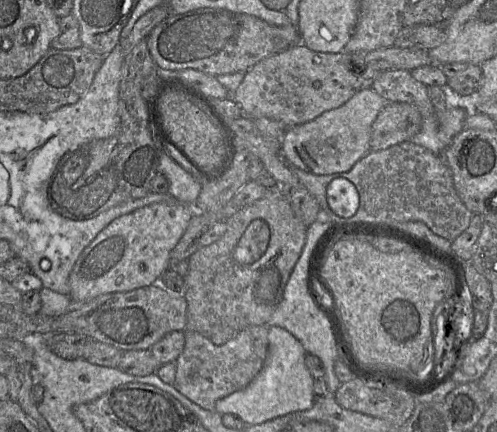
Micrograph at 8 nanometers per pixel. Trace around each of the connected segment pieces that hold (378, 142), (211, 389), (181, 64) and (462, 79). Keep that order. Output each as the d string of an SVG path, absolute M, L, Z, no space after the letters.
M387 103L372 125L370 152L411 142L421 126L422 116L416 107L407 103Z
M267 325L249 326L225 344L215 345L200 333L185 329L185 346L175 361L176 377L173 386L203 409L214 411L218 400L244 389L261 371L268 354L268 333Z
M214 8L170 15L152 29L146 40L158 68L195 69L215 77L247 72L259 61L301 43L298 27L292 23L273 26L249 14Z
M457 62L444 64L440 68L447 78L446 88L460 97L473 96L481 84L480 65Z

